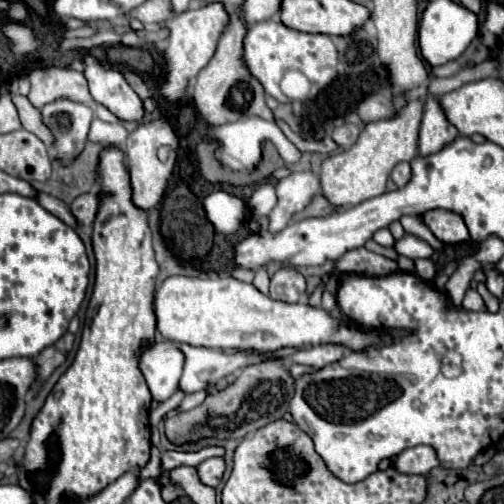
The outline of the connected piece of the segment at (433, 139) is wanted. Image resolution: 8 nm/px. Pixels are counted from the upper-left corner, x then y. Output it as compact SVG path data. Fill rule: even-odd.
M431 95L425 103L421 131L419 131L419 155L429 155L443 149L459 135L457 127L449 123L439 99Z

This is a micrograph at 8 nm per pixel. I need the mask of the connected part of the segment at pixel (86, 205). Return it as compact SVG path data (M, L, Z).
M83 193L71 203L71 213L77 217L79 225L91 225L101 203L101 193Z

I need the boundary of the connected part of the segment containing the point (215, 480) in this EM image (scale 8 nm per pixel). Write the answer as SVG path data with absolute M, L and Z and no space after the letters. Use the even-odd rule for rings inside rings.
M211 457L203 463L199 463L197 471L199 471L199 477L203 479L203 483L217 487L223 479L223 473L225 473L225 459L223 457Z

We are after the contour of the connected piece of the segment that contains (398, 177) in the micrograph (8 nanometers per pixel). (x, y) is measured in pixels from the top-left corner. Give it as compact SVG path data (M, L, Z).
M397 163L395 169L393 169L393 173L391 173L391 179L395 181L395 185L397 187L403 187L409 181L409 177L411 177L409 163Z

